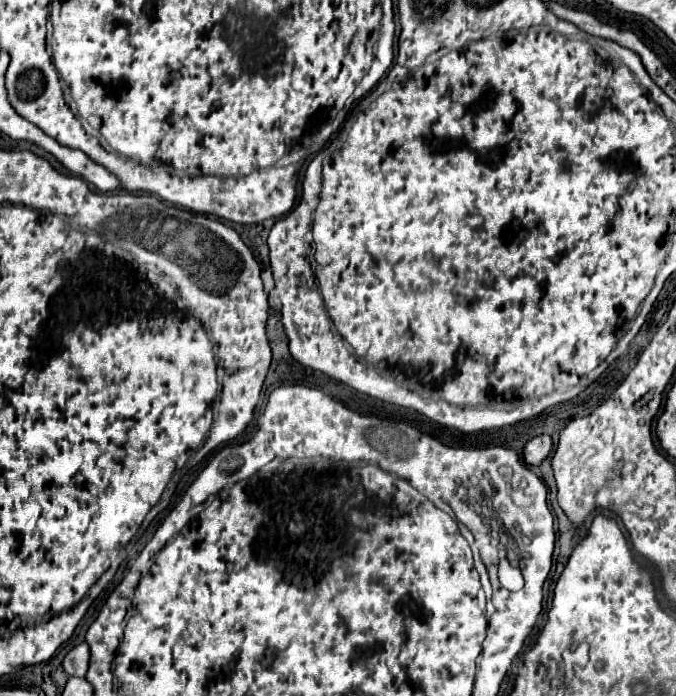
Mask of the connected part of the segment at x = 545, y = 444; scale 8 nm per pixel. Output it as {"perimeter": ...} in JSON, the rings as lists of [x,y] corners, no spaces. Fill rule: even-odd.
{"perimeter":[[[548,434],[536,436],[524,446],[524,462],[538,466],[544,458],[548,458],[552,448],[554,448],[554,444],[552,444],[552,438]]]}

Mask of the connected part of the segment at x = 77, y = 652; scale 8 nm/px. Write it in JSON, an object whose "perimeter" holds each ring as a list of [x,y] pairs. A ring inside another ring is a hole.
{"perimeter":[[[82,642],[78,646],[74,646],[66,656],[64,656],[64,670],[68,676],[84,676],[88,670],[88,660],[90,660],[90,650],[88,644]]]}

